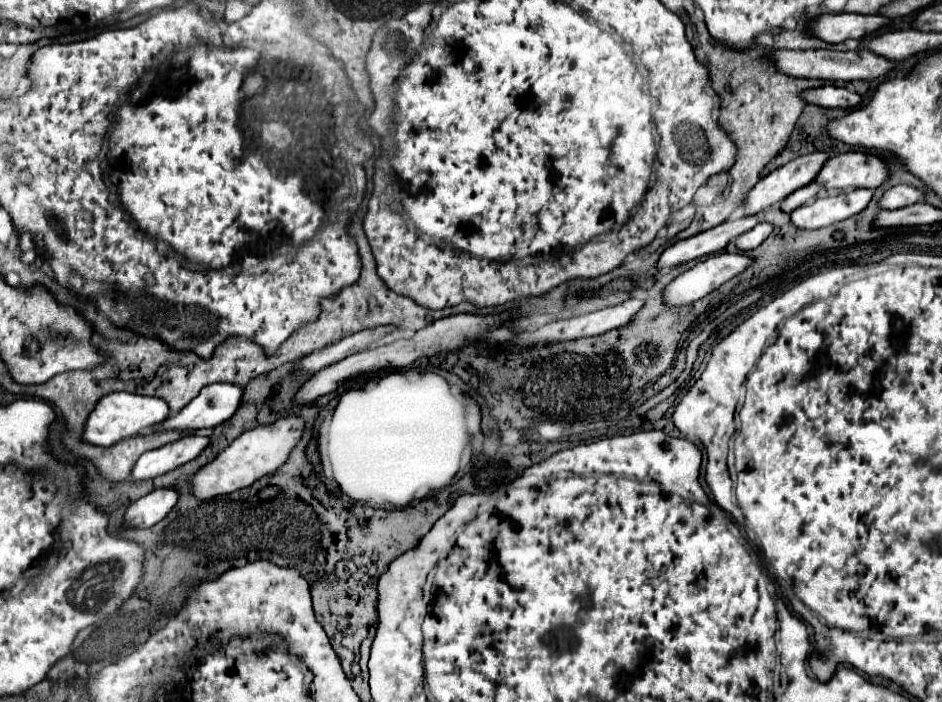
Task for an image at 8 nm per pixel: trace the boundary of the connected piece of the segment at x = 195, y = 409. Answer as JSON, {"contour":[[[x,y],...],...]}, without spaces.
{"contour":[[[217,382],[205,386],[197,398],[193,398],[181,412],[169,416],[163,422],[165,430],[173,428],[215,428],[229,420],[243,398],[243,388],[227,382]]]}

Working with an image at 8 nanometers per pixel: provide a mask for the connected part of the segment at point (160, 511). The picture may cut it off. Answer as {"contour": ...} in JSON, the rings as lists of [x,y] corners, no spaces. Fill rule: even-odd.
{"contour":[[[157,488],[151,494],[139,498],[127,508],[125,514],[125,526],[139,526],[139,528],[149,528],[163,520],[169,510],[177,504],[179,494],[173,488]]]}

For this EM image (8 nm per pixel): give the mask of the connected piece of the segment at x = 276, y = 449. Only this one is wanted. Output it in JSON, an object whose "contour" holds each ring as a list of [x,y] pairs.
{"contour":[[[283,416],[283,418],[277,418],[271,424],[257,426],[257,428],[251,428],[251,430],[243,432],[213,462],[203,466],[193,476],[193,494],[199,500],[207,500],[207,498],[215,498],[215,496],[221,496],[221,494],[231,494],[235,490],[247,488],[255,480],[267,476],[267,474],[273,474],[275,470],[279,470],[287,462],[291,450],[301,440],[303,430],[305,430],[303,416]]]}

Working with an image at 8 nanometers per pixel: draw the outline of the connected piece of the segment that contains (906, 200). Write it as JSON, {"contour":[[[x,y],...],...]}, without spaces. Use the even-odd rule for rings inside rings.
{"contour":[[[893,186],[881,196],[879,208],[897,210],[897,208],[905,208],[905,206],[917,204],[921,200],[923,200],[923,194],[919,190],[915,190],[913,186]]]}

